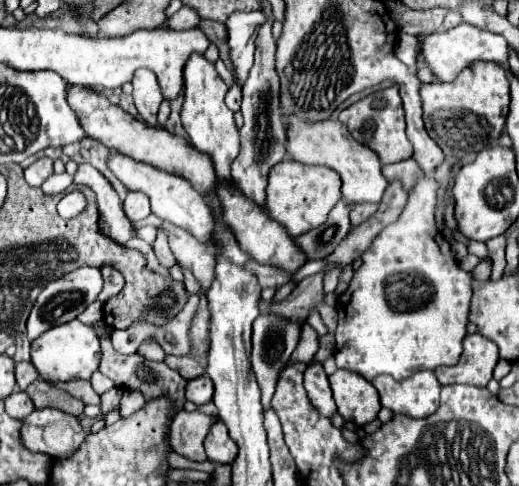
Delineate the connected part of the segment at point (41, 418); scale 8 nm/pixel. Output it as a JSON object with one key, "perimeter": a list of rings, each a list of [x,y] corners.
{"perimeter":[[[56,409],[32,411],[22,425],[22,443],[30,451],[46,453],[54,459],[66,459],[86,439],[78,417]]]}

